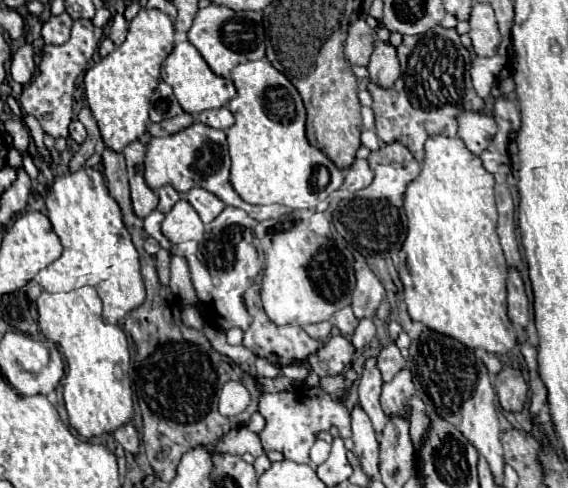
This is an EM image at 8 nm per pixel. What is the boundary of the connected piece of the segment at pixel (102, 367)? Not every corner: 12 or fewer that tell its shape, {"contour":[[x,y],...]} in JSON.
{"contour":[[93,287],[43,291],[39,329],[67,361],[69,425],[133,421],[129,343]]}

